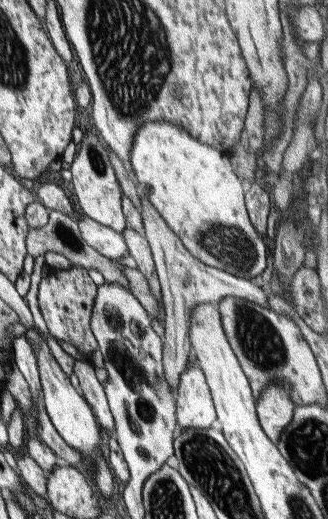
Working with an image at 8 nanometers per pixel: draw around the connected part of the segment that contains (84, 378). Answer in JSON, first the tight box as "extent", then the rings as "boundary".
{"extent":[74,361,114,435],"boundary":[[[74,361],[74,375],[78,377],[78,383],[80,383],[80,389],[82,389],[82,397],[86,399],[86,403],[94,411],[94,417],[98,419],[98,427],[104,429],[108,435],[112,435],[114,417],[110,413],[104,387],[94,377],[94,367],[90,367],[84,361]]]}

